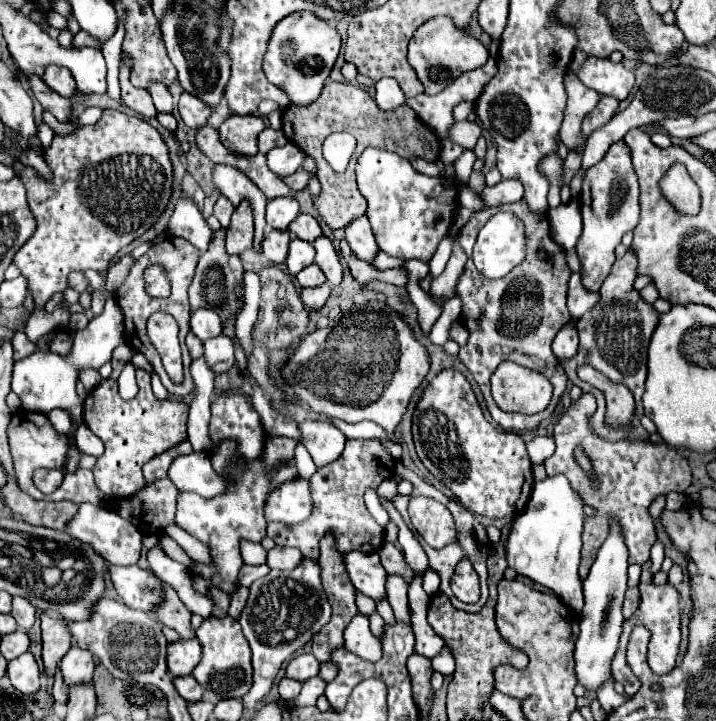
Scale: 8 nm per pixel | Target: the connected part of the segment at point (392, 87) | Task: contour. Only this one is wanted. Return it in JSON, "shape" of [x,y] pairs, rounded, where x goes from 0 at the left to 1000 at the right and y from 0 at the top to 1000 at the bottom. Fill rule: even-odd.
{"shape":[[[534,108],[525,114],[525,141],[531,153],[550,153],[567,141],[567,133],[550,108]]]}

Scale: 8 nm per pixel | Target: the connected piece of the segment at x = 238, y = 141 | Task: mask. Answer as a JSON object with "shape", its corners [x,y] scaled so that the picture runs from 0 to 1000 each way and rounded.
{"shape":[[[346,158],[346,161],[318,161],[307,183],[307,197],[332,214],[355,216],[360,211],[360,186],[372,178],[369,166],[363,161]]]}

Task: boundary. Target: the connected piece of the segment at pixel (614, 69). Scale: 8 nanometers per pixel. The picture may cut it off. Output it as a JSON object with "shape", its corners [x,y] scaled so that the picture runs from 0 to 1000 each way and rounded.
{"shape":[[[821,80],[807,100],[807,108],[838,133],[855,133],[863,140],[876,136],[887,115],[884,100],[844,80]]]}

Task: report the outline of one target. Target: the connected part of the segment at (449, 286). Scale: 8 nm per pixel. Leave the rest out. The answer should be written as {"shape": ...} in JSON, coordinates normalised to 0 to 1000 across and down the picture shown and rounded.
{"shape":[[[634,330],[634,344],[631,344],[631,355],[626,361],[626,369],[615,383],[603,388],[601,409],[605,413],[619,413],[622,416],[634,412],[637,394],[645,374],[648,374],[648,366],[651,366],[651,352],[637,338],[637,330]]]}

